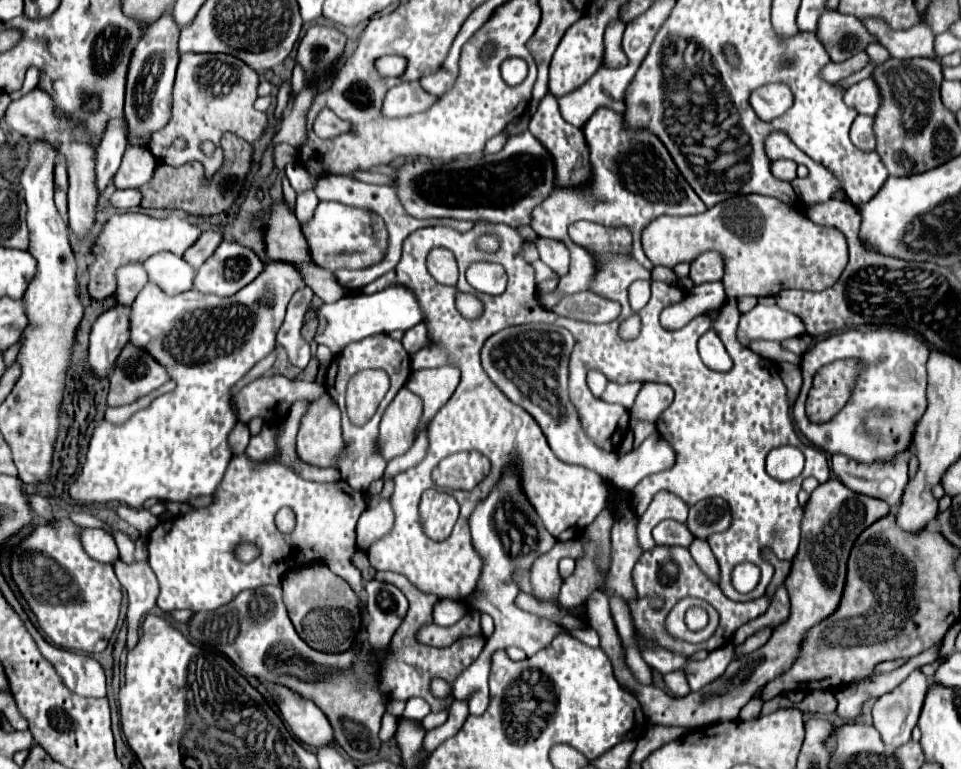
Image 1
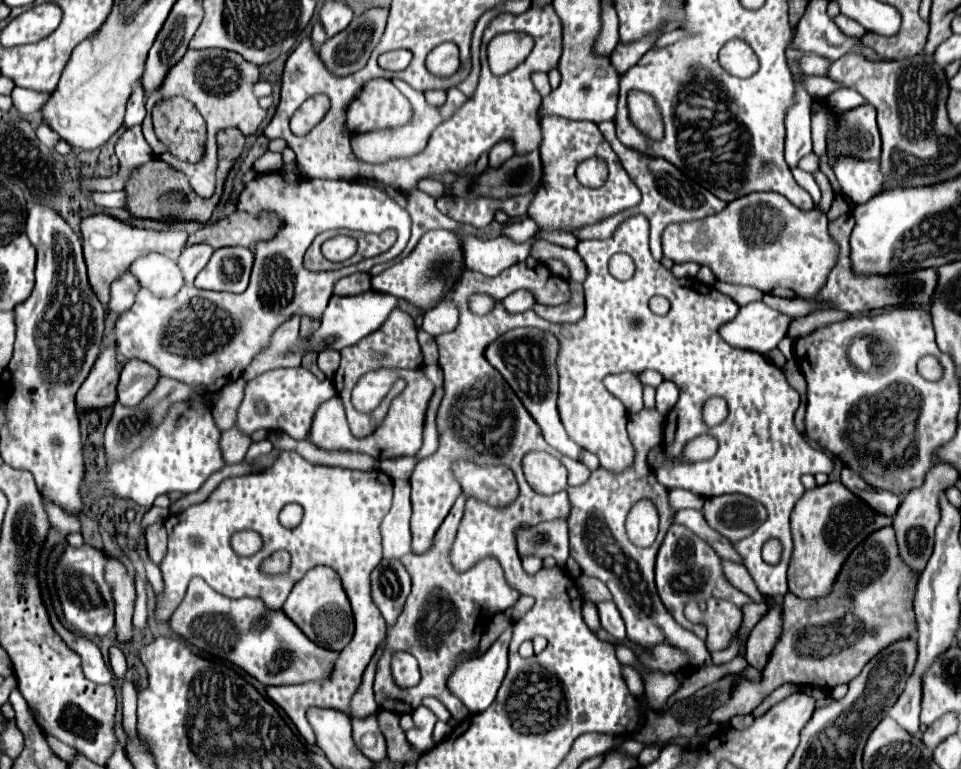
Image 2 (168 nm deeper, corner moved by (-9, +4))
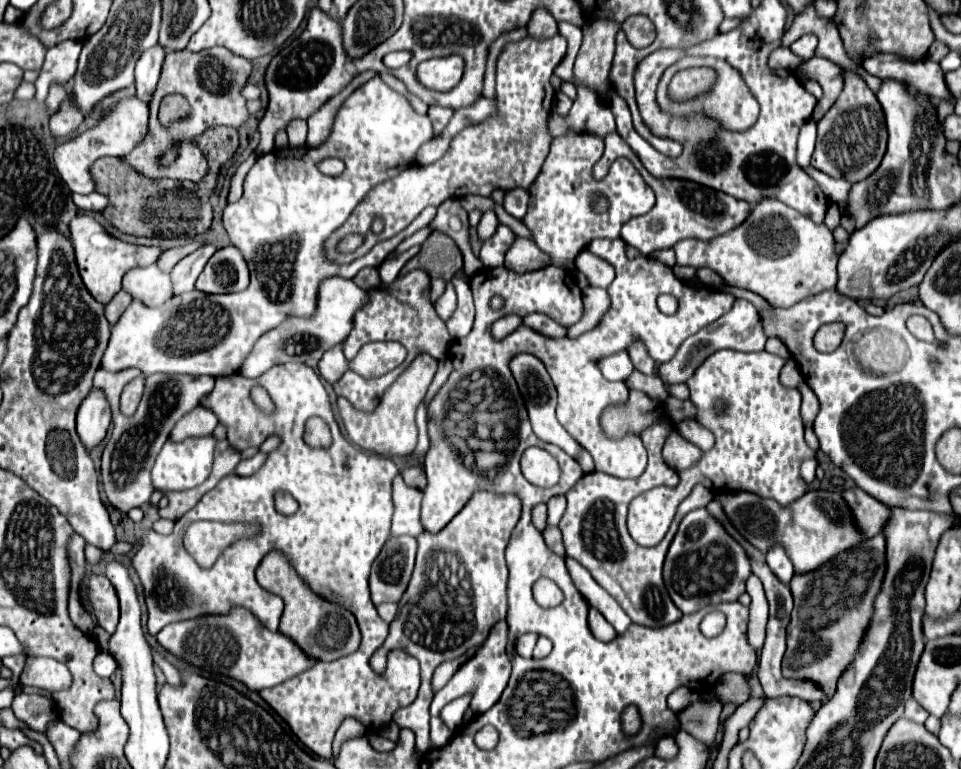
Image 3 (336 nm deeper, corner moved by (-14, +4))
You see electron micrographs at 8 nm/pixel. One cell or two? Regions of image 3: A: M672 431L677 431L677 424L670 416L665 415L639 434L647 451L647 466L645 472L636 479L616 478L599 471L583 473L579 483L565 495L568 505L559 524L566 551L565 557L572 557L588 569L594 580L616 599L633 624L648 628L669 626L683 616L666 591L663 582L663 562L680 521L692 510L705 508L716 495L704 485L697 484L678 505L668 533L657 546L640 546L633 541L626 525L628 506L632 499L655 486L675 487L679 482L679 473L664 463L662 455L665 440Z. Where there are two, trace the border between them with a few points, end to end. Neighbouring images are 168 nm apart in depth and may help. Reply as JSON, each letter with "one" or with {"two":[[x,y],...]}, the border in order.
{"A":"one"}

